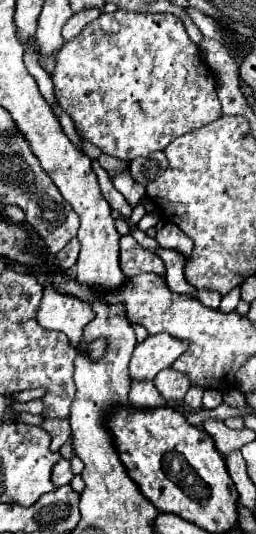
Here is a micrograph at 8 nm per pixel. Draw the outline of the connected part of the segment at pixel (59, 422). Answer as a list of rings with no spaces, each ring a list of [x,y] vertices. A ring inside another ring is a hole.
[[[44,418],[42,428],[52,438],[52,442],[50,442],[52,452],[58,452],[60,446],[70,438],[70,426],[68,426],[68,420],[64,420],[64,418]]]

